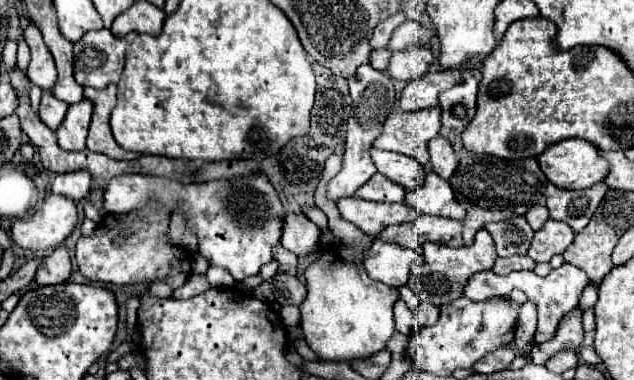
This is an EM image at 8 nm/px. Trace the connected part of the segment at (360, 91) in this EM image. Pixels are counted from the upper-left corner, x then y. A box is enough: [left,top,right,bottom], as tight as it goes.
[326,64,396,202]

